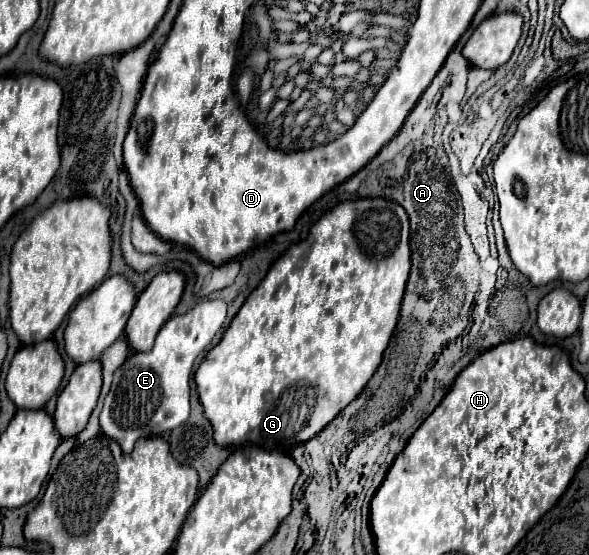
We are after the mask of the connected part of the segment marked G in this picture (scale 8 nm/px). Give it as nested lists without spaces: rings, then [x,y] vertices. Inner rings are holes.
[[[362,198],[354,202],[342,202],[326,212],[312,228],[308,238],[288,248],[284,256],[280,256],[274,266],[268,270],[266,278],[260,282],[260,286],[248,296],[248,300],[242,304],[234,320],[230,322],[228,330],[224,332],[222,340],[216,348],[212,348],[200,368],[194,374],[200,402],[204,406],[204,414],[214,426],[214,440],[222,446],[238,446],[244,442],[254,442],[264,446],[266,450],[280,450],[288,452],[292,446],[302,444],[316,436],[322,428],[326,428],[368,384],[372,374],[382,362],[382,354],[392,338],[392,332],[396,328],[398,316],[400,316],[400,302],[404,294],[404,286],[410,272],[410,230],[408,230],[408,214],[406,210],[392,200],[386,198]]]

